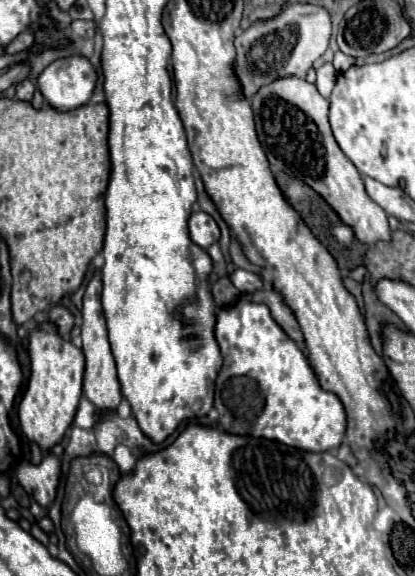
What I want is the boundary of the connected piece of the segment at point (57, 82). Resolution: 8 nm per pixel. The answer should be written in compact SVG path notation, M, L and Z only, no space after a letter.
M67 56L51 62L37 78L45 104L57 112L69 112L89 102L97 74L87 58Z

